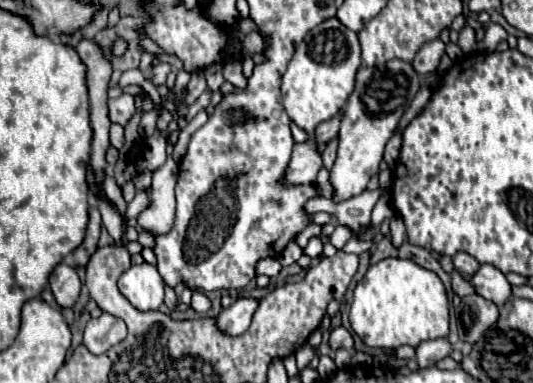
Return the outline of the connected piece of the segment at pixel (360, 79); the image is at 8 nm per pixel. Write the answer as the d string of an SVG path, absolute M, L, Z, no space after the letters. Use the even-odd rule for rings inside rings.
M393 59L377 67L359 69L355 91L345 105L345 117L341 121L341 131L339 131L337 161L331 169L331 185L335 189L333 201L343 201L359 195L361 191L365 191L369 179L379 173L379 163L383 159L385 143L393 135L401 115L405 113L417 91L419 91L419 75L415 73L409 61ZM365 91L367 91L367 103L363 101ZM369 103L375 103L379 111L371 113Z

